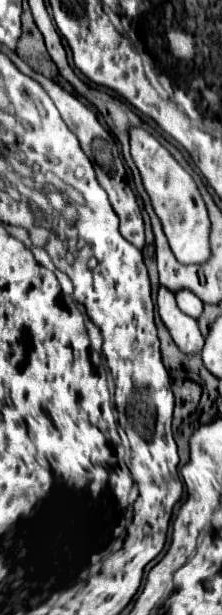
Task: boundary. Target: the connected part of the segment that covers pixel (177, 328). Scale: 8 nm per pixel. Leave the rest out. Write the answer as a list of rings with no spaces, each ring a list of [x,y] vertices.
[[[160,288],[158,290],[158,312],[166,324],[166,328],[170,330],[176,346],[184,352],[184,354],[200,354],[200,330],[198,330],[198,322],[190,316],[186,316],[178,304],[176,304],[176,294],[168,288]]]

